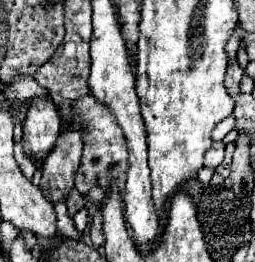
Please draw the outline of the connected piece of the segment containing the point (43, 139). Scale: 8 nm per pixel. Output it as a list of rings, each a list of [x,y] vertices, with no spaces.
[[[50,95],[30,99],[24,117],[24,139],[36,159],[44,159],[62,131],[62,115]]]

